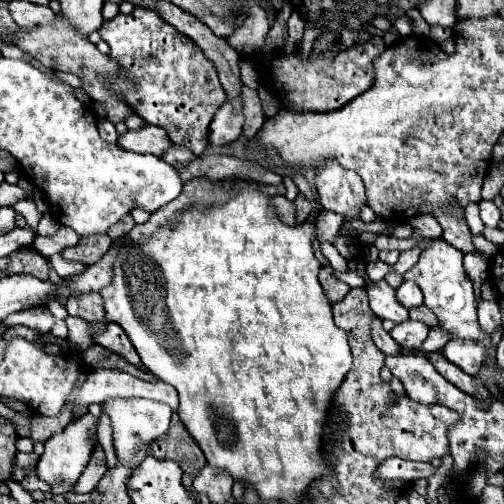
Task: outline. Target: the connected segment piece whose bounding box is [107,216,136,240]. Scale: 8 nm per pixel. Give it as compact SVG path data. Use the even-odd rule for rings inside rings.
M125 216L125 218L123 218L123 220L119 220L117 224L113 224L113 226L109 228L109 232L107 232L107 234L109 234L113 240L117 240L117 238L125 236L125 234L135 226L135 224L136 223L132 216Z

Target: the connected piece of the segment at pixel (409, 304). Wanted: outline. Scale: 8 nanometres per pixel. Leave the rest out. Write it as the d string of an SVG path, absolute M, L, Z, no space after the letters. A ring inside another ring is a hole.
M403 282L399 288L397 288L397 300L399 304L403 304L405 308L413 308L413 306L421 306L423 304L423 294L419 290L419 286L415 282Z

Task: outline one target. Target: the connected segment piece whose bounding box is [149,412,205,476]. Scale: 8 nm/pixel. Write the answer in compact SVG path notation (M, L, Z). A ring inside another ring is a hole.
M177 412L171 418L171 428L149 446L151 456L159 460L175 460L181 470L189 476L197 476L197 472L205 466L205 456L195 444L195 440L183 428Z

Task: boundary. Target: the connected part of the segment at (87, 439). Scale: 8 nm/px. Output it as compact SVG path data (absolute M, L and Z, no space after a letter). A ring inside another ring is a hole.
M87 412L87 414L71 420L61 432L53 434L45 442L45 452L39 458L39 462L37 462L37 474L39 474L39 478L43 478L45 482L49 482L51 486L59 478L75 484L79 480L81 472L85 470L85 466L87 466L87 462L91 458L91 452L95 448L95 426L97 426L97 420Z

